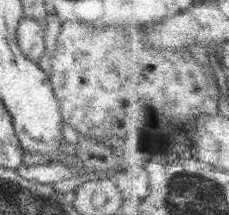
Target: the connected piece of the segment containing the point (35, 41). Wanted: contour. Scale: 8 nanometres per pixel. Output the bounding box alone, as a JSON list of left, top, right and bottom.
[16,17,47,60]

